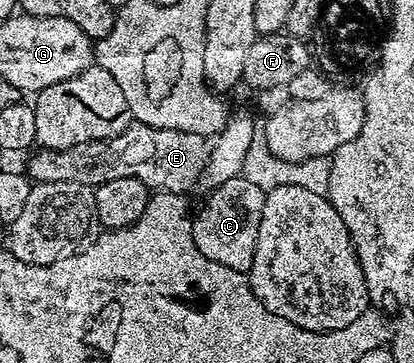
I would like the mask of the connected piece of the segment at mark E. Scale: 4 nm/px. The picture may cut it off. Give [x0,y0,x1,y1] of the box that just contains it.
[25,120,211,195]

